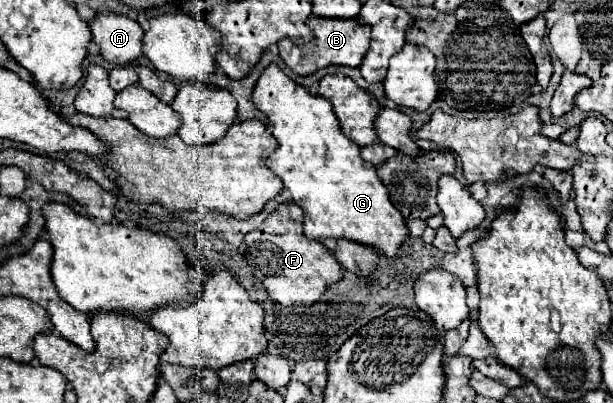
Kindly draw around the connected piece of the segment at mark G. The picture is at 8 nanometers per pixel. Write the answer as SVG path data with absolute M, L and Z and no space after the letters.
M271 62L259 76L253 88L253 102L269 118L273 126L273 136L279 142L277 150L267 158L267 168L279 174L285 188L293 194L293 202L303 210L305 236L313 240L343 236L361 244L375 246L385 256L395 256L403 240L409 236L405 220L401 212L391 204L383 182L375 172L375 166L367 164L359 154L359 146L343 136L333 106L325 98L315 96L307 88L295 84L287 74L283 74L283 70L275 62Z

